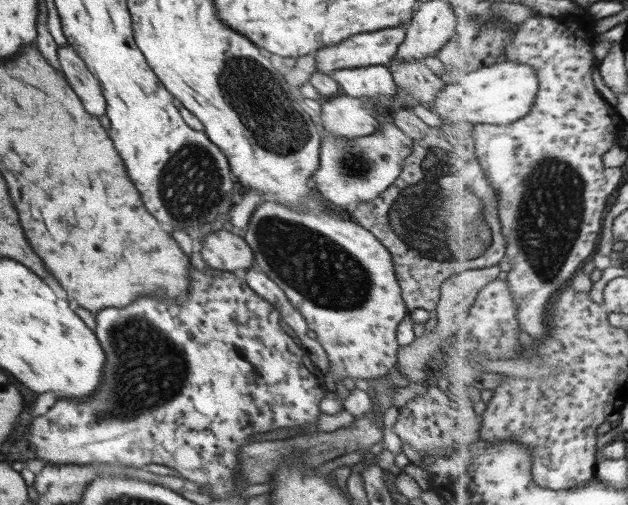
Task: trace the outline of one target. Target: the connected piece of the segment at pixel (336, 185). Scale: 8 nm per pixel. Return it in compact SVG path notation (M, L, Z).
M384 123L378 132L351 139L332 136L323 128L319 133L318 166L311 175L313 187L328 203L348 211L360 201L376 199L389 188L412 150L412 139L391 123Z

